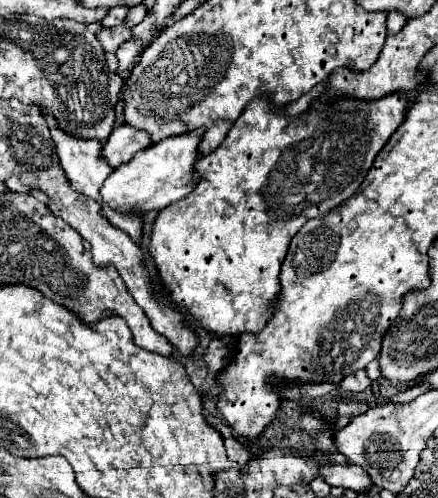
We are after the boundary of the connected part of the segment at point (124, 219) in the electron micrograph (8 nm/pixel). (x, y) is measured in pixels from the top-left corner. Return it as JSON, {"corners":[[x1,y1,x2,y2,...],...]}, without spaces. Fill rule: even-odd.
{"corners":[[103,207,101,213,119,229,125,229,131,239,135,239,135,243,139,243,141,239,141,217,137,215,119,215,119,211,111,211,111,207]]}

